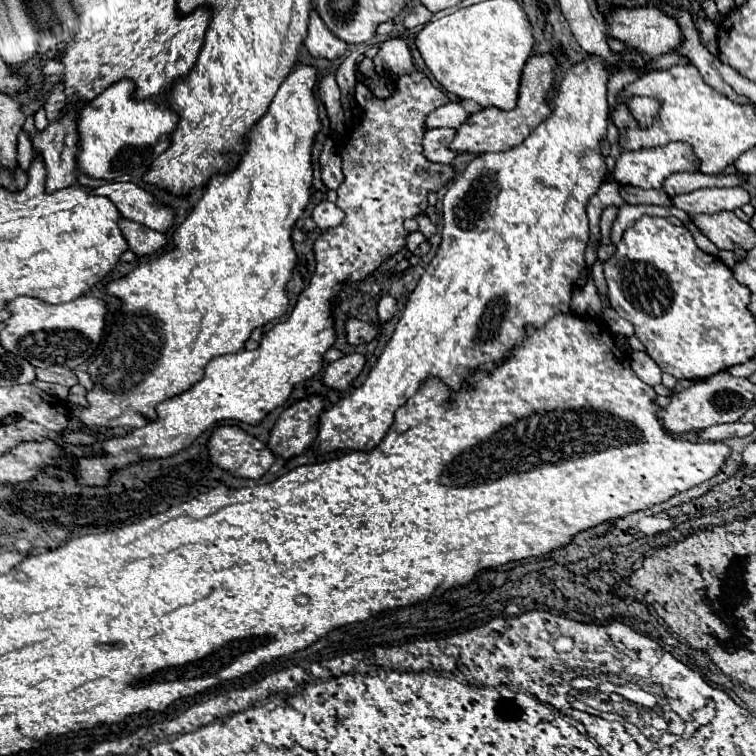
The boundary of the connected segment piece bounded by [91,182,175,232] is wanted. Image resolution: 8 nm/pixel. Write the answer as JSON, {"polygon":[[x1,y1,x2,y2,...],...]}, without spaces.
{"polygon":[[131,182,105,184,91,190,91,194,109,198,123,218,139,222,151,230,165,232,173,224,173,210,159,206,149,192]]}

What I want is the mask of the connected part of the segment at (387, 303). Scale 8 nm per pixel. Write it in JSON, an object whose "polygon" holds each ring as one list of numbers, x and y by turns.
{"polygon":[[385,294,385,296,379,300,379,318,381,318,381,320,389,320,389,318,395,314,395,310,397,310,395,298,389,296,389,294]]}

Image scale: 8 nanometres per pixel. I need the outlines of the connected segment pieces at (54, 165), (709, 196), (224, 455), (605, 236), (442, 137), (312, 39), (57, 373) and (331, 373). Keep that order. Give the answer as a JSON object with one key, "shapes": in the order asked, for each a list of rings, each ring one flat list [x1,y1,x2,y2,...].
{"shapes":[[[75,112,51,122,43,132,33,138,33,150,47,164,45,190,57,192,77,178,77,130]],[[701,188,689,194,671,196,671,206,685,210,687,214,715,214,721,210,735,210,749,202,749,194,735,188]],[[219,426,207,440,207,452,211,464,231,472,235,478,257,480,275,462,275,456,263,442,237,426]],[[609,206,609,208,603,210,603,214,601,214,601,238,599,238,599,244,611,244,611,226,613,226,617,214,619,214,617,206]],[[433,128,427,130,423,136,423,154,429,162,437,164,451,164,451,160,457,156,453,150,449,150,449,142,453,140,455,130,453,128]],[[313,8,311,10,311,20,309,20,309,34,305,38,305,46,311,52,311,56,323,56,329,60,335,60,347,52,347,42,337,38,321,20,319,12]],[[53,366,53,368,45,368,45,370,37,370,37,380,43,380,43,382,57,382,57,384,63,384,63,386,75,386,79,380,77,376,69,370,69,368,61,368,61,366]],[[361,354,343,356,337,362,331,362,327,366,325,376,323,376,323,384,331,390,345,392,351,386,351,382,359,376,363,366,365,366,365,358]]]}

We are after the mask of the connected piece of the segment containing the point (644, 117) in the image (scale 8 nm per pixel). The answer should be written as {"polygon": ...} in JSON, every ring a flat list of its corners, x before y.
{"polygon":[[631,98,629,100,629,108,633,112,633,116,641,122,641,126,649,126,653,122,653,118,657,116,659,104,653,98]]}

